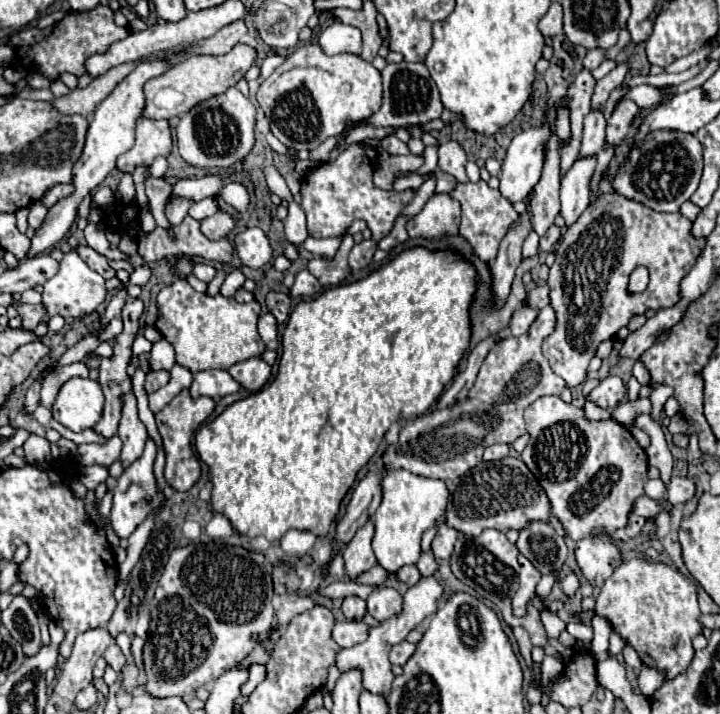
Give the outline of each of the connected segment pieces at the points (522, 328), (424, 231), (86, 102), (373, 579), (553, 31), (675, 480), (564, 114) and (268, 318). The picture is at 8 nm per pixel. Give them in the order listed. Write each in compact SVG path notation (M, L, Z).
M518 307L518 309L512 313L510 325L508 325L508 327L510 327L510 333L512 333L514 337L526 333L528 327L530 327L530 323L536 319L536 315L538 315L538 311L534 311L534 309L530 309L530 307Z
M432 195L424 209L406 223L406 231L412 239L424 237L428 241L440 241L458 235L460 205L452 197Z
M126 63L126 65L118 65L114 69L110 69L106 75L94 79L86 89L74 89L70 91L66 97L54 99L52 105L66 115L78 113L82 117L92 117L96 105L114 89L116 83L120 83L130 71L134 69L134 63Z
M374 565L368 573L362 573L362 575L358 575L356 579L350 579L352 583L368 583L368 585L372 585L372 587L376 587L376 585L380 585L380 583L384 583L384 579L386 579L386 571L380 567L380 565Z
M558 1L550 3L550 9L540 19L538 29L542 31L542 35L550 35L550 37L563 33L563 8Z
M672 477L668 493L666 493L666 501L672 505L686 503L694 495L696 495L696 485L688 477Z
M568 109L558 111L558 121L556 121L556 133L564 143L570 143L570 121L568 121Z
M272 313L260 315L258 333L260 333L262 341L266 343L266 349L276 349L278 347L278 327L276 327L276 319L274 319Z

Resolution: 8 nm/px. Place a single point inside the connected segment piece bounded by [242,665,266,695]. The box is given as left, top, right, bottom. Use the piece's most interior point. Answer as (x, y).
(257, 673)

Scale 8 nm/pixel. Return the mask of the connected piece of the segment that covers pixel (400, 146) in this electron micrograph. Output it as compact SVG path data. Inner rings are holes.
M390 135L384 138L381 141L383 148L390 154L390 155L408 155L410 151L407 145L399 140L394 135Z

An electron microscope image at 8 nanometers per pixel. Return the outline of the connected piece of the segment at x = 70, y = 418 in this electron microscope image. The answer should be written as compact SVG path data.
M74 377L66 381L52 405L54 419L74 433L94 427L102 417L104 397L98 381Z

